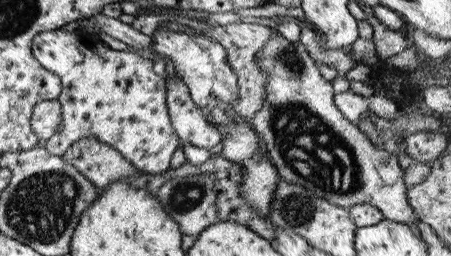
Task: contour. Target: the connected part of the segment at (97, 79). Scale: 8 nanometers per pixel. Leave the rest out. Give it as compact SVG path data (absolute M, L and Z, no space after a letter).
M62 28L36 34L31 41L31 52L42 67L55 73L61 81L57 101L61 107L62 128L57 128L44 143L40 143L50 155L61 156L77 139L92 136L115 149L126 161L147 175L164 173L170 168L171 155L180 141L167 112L165 78L153 72L152 60L136 51L108 48L95 39L87 41Z

